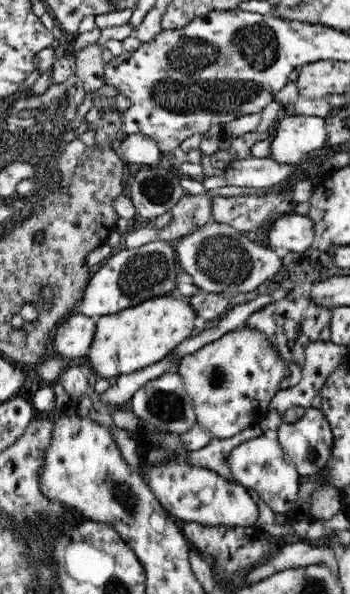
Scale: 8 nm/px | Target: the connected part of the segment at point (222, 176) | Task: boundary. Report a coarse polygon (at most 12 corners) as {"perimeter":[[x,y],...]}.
{"perimeter":[[269,157],[231,160],[219,175],[202,174],[205,190],[265,188],[292,166]]}

